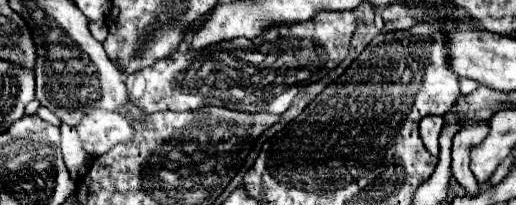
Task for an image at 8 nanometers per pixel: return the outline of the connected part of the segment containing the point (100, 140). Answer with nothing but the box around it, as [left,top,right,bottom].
[76,111,134,157]

